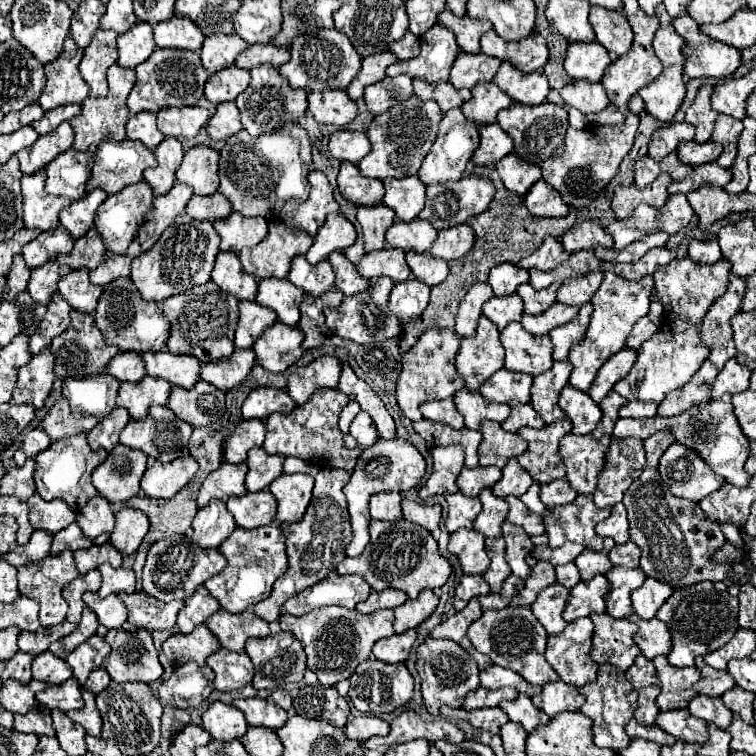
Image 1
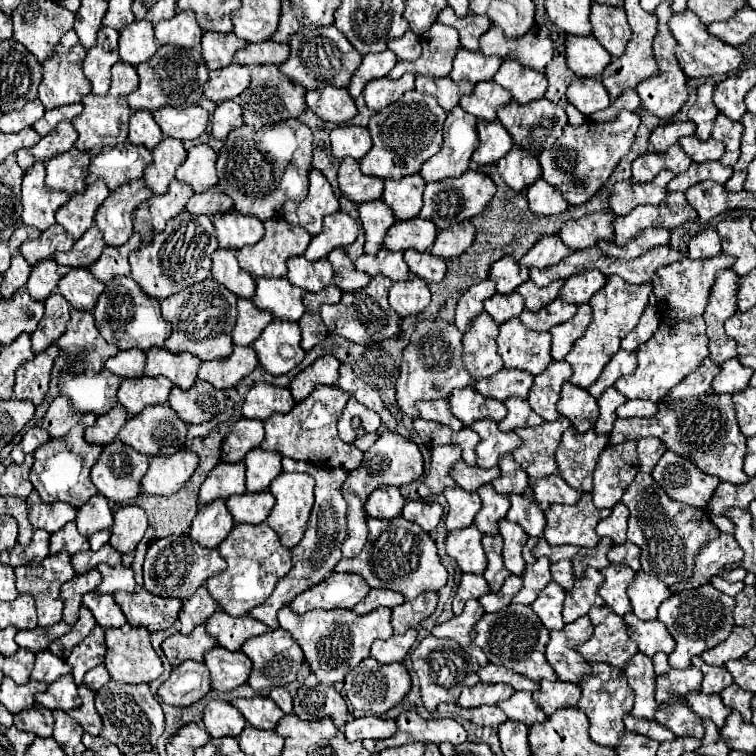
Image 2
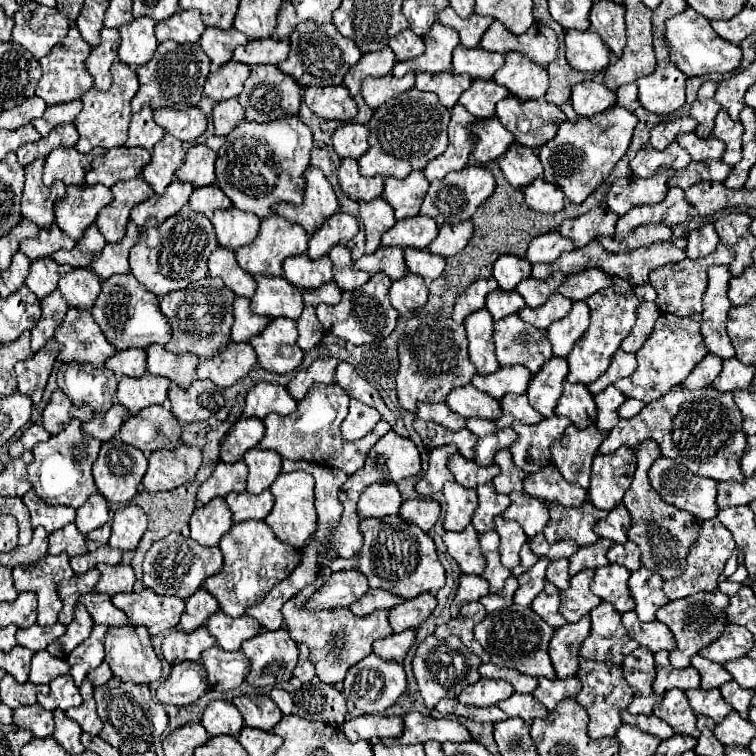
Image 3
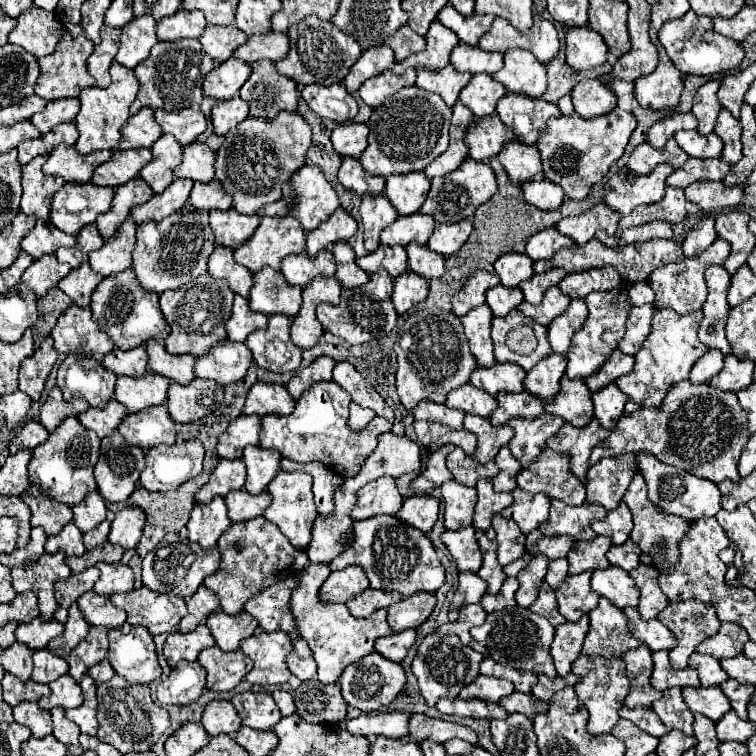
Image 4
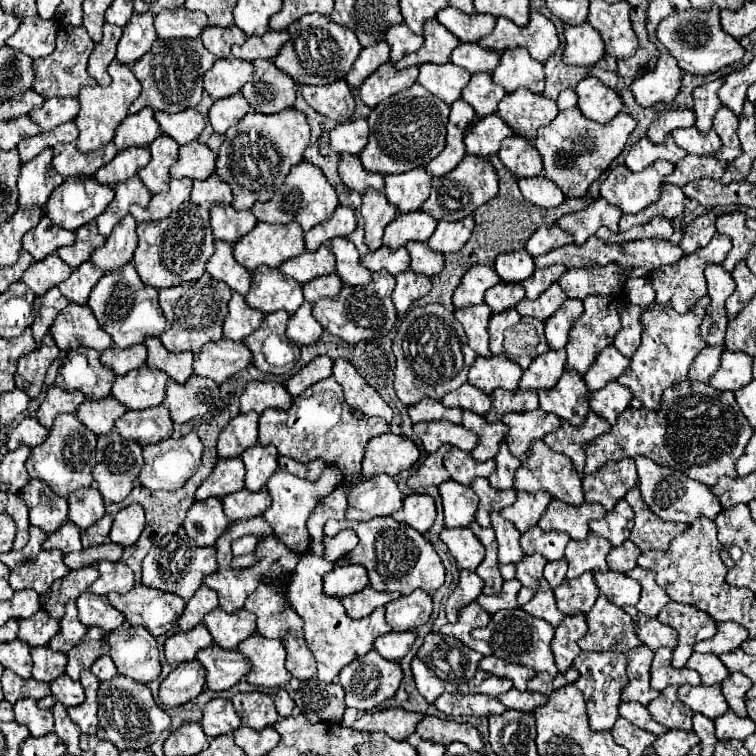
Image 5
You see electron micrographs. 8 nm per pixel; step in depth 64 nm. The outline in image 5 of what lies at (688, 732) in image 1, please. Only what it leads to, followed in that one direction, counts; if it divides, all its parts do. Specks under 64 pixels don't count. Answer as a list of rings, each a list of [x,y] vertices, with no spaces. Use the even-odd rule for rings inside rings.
[[[676,686],[662,690],[660,696],[648,704],[648,710],[662,726],[670,730],[692,730],[692,710],[680,702]]]

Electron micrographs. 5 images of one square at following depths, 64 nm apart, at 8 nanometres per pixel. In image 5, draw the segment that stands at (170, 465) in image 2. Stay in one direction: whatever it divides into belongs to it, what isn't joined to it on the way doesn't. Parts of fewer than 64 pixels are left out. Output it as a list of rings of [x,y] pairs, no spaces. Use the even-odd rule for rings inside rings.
[[[190,432],[178,440],[168,438],[168,440],[162,440],[162,444],[144,446],[144,468],[138,476],[140,484],[148,490],[176,490],[176,488],[180,488],[202,466],[202,450],[204,450],[204,446],[202,446],[200,438],[196,436],[196,432]]]

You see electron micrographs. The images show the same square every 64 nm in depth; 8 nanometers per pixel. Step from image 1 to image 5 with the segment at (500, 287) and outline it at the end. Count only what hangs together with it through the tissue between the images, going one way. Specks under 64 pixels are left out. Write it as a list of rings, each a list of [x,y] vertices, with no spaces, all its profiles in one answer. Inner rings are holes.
[[[526,250],[500,254],[496,258],[496,272],[506,284],[518,284],[534,274],[534,260]]]

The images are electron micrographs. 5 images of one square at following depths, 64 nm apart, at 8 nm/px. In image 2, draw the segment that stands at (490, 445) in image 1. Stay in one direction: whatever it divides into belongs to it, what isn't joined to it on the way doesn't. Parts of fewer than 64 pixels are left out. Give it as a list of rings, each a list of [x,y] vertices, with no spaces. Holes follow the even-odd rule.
[[[476,420],[472,430],[478,432],[482,438],[476,448],[480,468],[498,466],[502,456],[514,452],[522,444],[522,440],[516,432],[502,432],[502,430],[498,430],[498,424],[492,420]]]

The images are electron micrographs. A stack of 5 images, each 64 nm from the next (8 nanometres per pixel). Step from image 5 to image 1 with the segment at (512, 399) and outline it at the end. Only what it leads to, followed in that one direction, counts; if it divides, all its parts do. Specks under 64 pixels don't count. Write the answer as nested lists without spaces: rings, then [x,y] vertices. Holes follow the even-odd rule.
[[[512,404],[510,408],[512,408],[512,412],[510,412],[508,420],[502,422],[502,428],[506,432],[516,434],[524,426],[530,426],[530,428],[544,428],[546,426],[546,422],[536,414],[536,410],[530,404]]]

